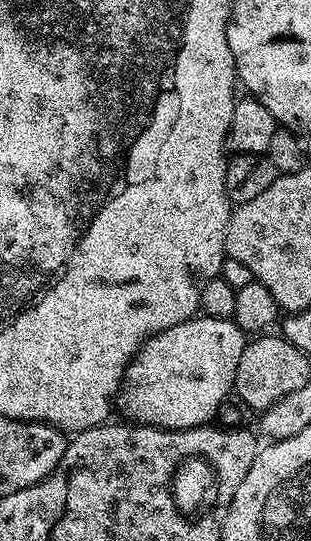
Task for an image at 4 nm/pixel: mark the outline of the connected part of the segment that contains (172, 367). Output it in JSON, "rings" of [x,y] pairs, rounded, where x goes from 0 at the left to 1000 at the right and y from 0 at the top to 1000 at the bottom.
{"rings":[[[624,586],[550,608],[514,612],[505,619],[482,619],[428,658],[408,699],[370,739],[373,750],[383,760],[389,752],[405,776],[469,789],[534,789],[553,797],[585,797],[682,784],[685,765],[749,723],[756,682],[768,682],[768,660],[781,660],[791,632],[791,614],[746,590],[669,586]]]}

